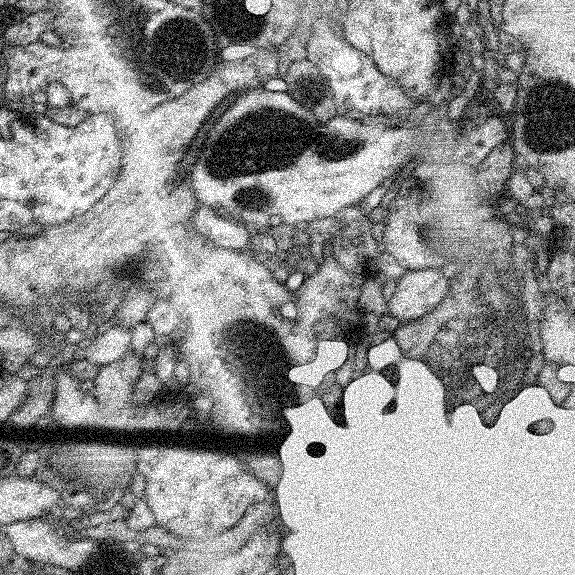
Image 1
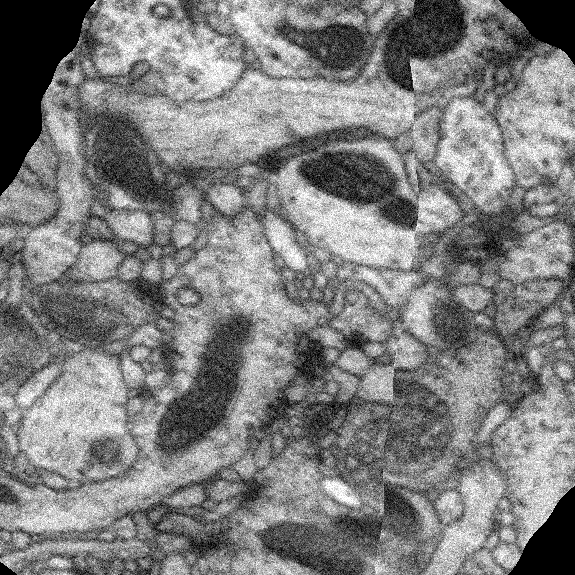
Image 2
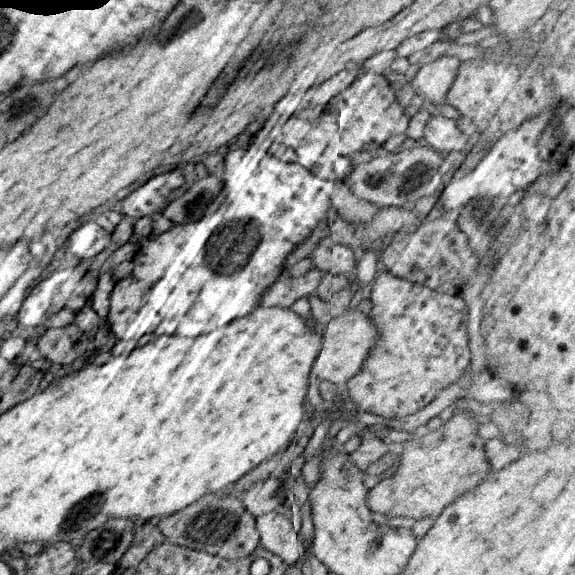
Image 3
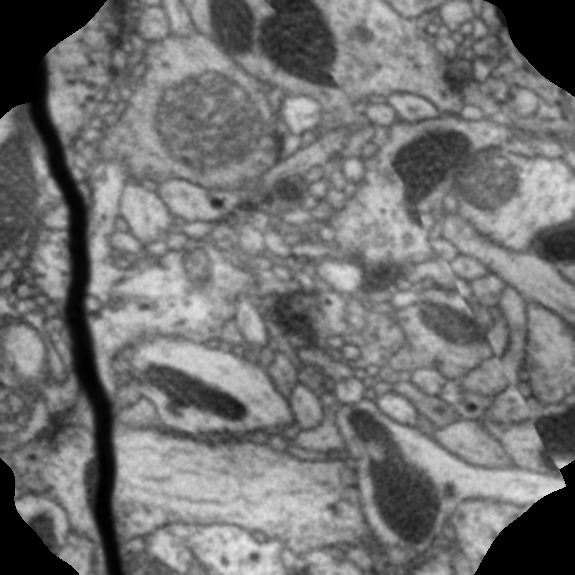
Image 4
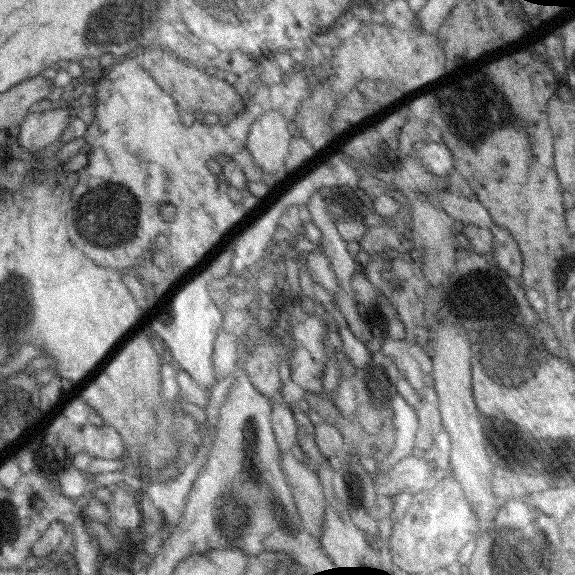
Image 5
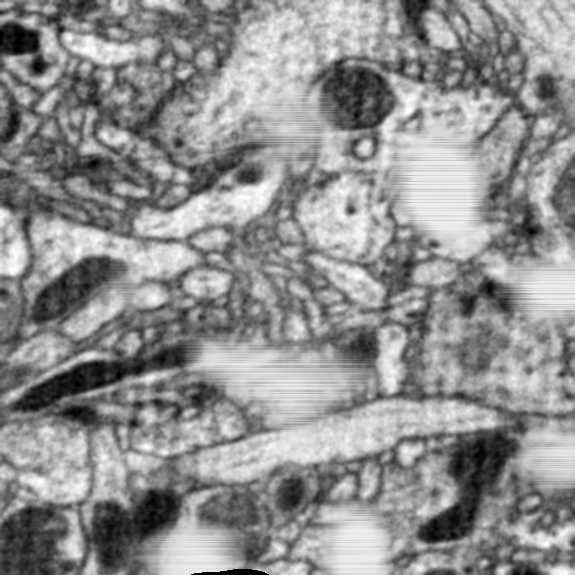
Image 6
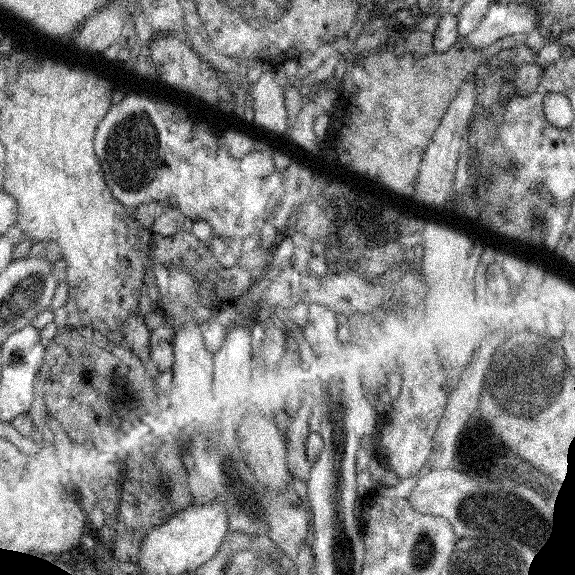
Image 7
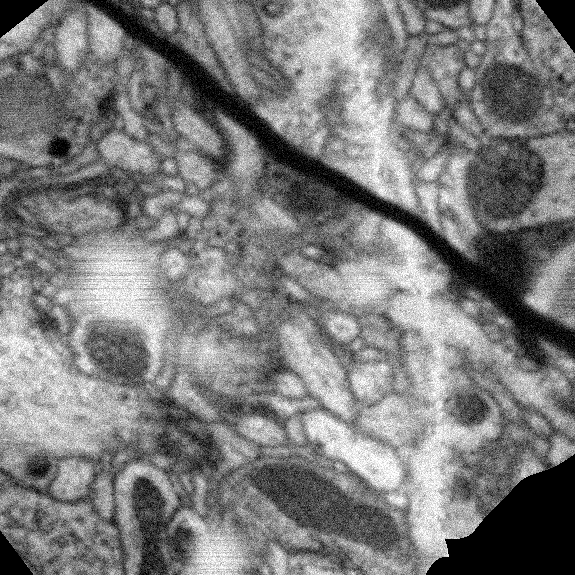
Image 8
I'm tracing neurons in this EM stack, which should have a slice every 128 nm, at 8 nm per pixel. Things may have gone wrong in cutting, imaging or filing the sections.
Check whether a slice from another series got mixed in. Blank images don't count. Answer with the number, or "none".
3

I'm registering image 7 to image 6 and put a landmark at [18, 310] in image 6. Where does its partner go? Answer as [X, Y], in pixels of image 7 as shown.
[250, 546]

